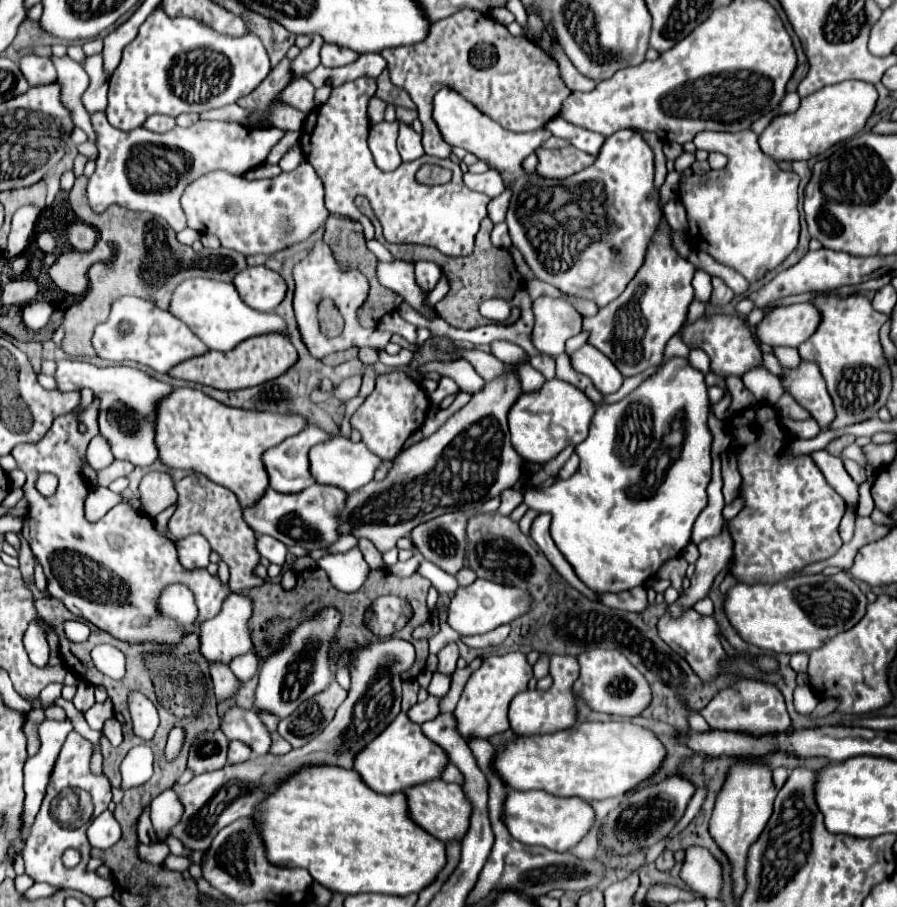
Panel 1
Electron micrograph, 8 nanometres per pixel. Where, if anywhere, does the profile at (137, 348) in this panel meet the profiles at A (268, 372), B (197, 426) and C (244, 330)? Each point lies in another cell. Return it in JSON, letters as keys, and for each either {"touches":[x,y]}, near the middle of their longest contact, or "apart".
{"A":{"touches":[186,360]},"B":"apart","C":{"touches":[188,327]}}

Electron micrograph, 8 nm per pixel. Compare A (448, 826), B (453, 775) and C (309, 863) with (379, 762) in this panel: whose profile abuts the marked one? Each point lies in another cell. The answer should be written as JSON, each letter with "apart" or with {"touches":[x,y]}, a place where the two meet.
{"A":{"touches":[421,783]},"B":{"touches":[443,769]},"C":{"touches":[371,788]}}

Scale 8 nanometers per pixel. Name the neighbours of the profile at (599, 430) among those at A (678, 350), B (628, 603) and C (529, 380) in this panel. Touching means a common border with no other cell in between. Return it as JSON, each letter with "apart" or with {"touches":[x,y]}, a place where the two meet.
{"A":{"touches":[675,357]},"B":{"touches":[621,591]},"C":"apart"}

